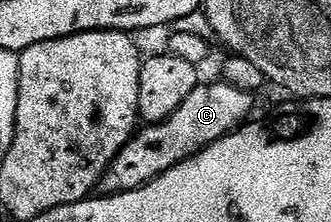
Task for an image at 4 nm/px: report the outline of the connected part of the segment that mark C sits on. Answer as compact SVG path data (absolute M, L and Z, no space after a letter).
M223 81L202 82L164 123L142 126L134 134L129 144L111 161L100 181L100 190L107 195L117 195L121 191L134 191L152 179L158 179L175 165L195 157L242 126L252 116L249 114L253 111L253 101L253 95L243 93L243 89L235 89Z

